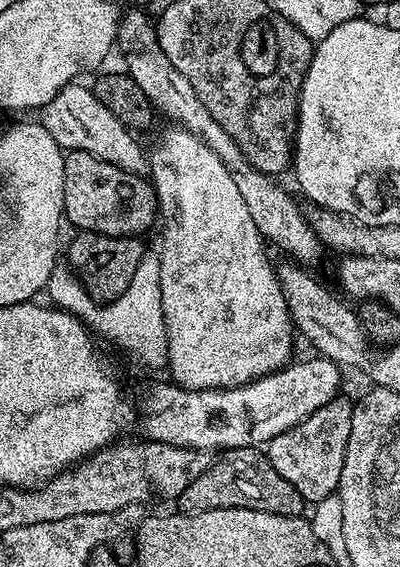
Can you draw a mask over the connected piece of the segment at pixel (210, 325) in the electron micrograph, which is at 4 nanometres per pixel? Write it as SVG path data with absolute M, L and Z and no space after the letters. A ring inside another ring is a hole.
M181 127L171 128L163 131L154 153L152 149L148 157L148 177L158 196L160 229L162 225L162 249L160 248L158 258L160 259L160 299L168 335L168 373L171 373L169 376L173 384L180 385L184 389L234 389L238 385L255 381L258 377L267 377L270 373L275 373L276 370L291 364L295 356L293 353L296 330L294 322L290 320L286 296L282 290L282 284L278 282L275 266L273 264L270 266L270 257L266 254L267 246L264 244L264 238L260 235L256 223L252 223L252 214L248 212L248 206L240 196L236 179L232 179L232 175L228 175L228 167L224 167L224 163L216 159L216 151L200 143L196 135L192 135L187 129Z

